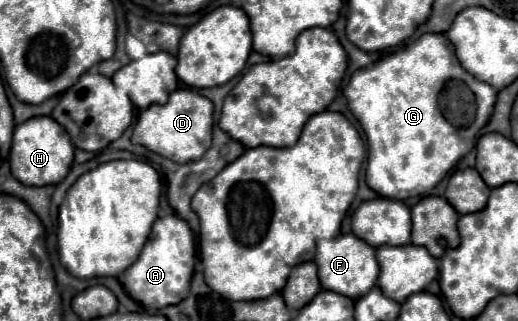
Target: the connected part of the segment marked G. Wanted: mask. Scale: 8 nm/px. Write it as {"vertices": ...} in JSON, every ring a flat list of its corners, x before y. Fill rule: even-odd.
{"vertices":[[425,33,405,49,389,53,369,67,357,69,343,89,343,95,367,135,367,185,381,197,399,201,427,195,457,161,475,147,477,135,489,121,497,99,497,91,491,85,463,71,451,41,439,33]]}

